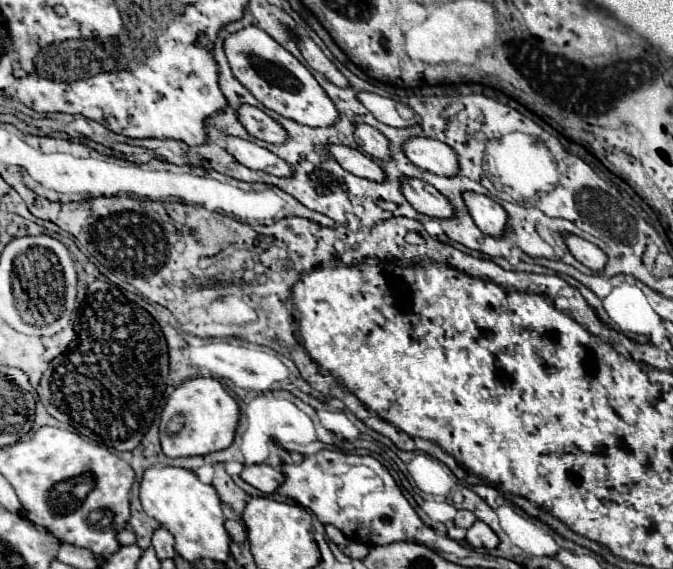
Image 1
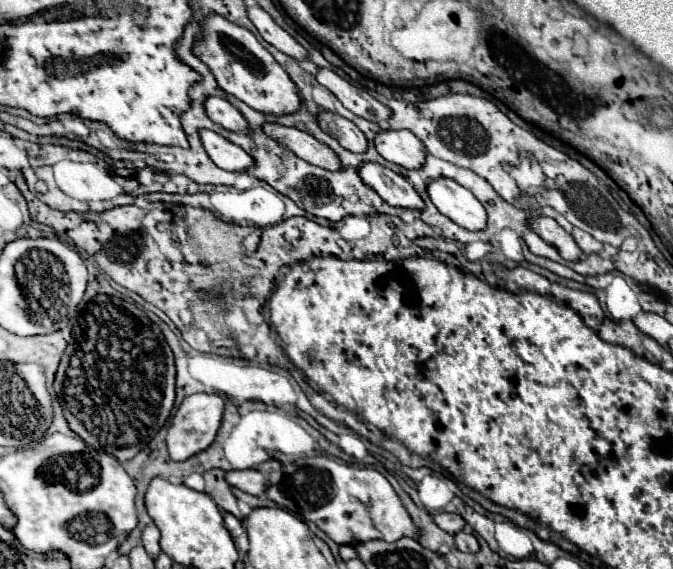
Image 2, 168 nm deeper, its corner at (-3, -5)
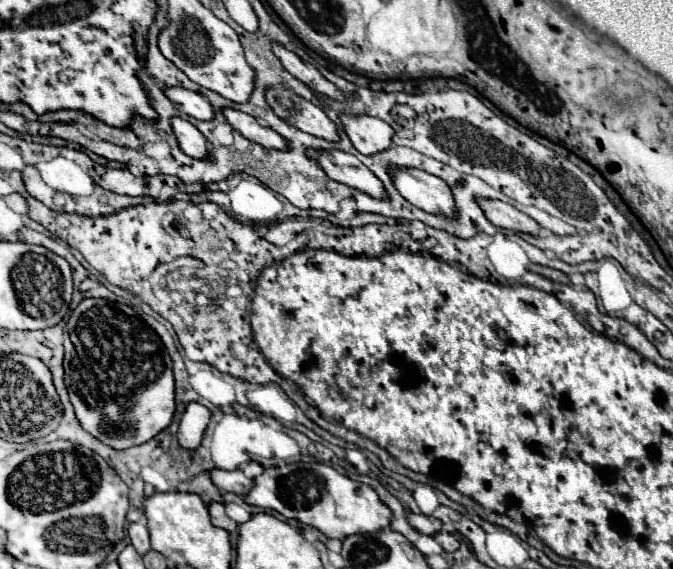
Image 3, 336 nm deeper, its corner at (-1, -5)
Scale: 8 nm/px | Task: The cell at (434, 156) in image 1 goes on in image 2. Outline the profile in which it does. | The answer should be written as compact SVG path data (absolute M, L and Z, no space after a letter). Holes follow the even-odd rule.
M383 131L375 137L375 147L387 161L405 169L423 167L423 159L427 157L427 149L411 131Z

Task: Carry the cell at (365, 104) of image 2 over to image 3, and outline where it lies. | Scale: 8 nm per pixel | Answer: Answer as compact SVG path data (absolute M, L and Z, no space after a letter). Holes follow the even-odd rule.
M271 43L271 51L273 51L273 55L281 61L281 65L283 65L295 79L303 81L311 91L323 93L323 95L327 95L327 97L331 97L331 99L339 99L339 101L345 99L343 93L341 93L333 83L329 83L311 63L301 61L295 53L287 51L287 49L281 47L279 43Z

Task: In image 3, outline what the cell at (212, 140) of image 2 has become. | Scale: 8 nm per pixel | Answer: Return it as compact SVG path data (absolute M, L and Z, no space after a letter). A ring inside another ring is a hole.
M173 117L171 119L171 129L173 129L173 135L179 143L179 149L193 157L193 159L205 159L209 157L209 151L207 151L207 141L205 137L187 121L179 119L179 117Z

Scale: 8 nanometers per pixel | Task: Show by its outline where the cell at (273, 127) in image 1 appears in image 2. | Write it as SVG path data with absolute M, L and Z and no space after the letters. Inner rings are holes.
M209 97L207 103L205 103L205 111L207 111L209 119L213 119L219 125L223 125L225 129L251 135L251 127L247 123L247 119L243 119L243 113L235 105L231 105L227 99Z

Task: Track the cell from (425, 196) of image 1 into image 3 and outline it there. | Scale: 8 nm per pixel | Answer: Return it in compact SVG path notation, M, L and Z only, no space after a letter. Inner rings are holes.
M329 149L329 151L315 151L311 155L311 159L317 161L317 165L333 181L359 189L363 193L369 193L375 199L385 197L385 189L383 189L381 181L355 155L343 153L339 149Z

